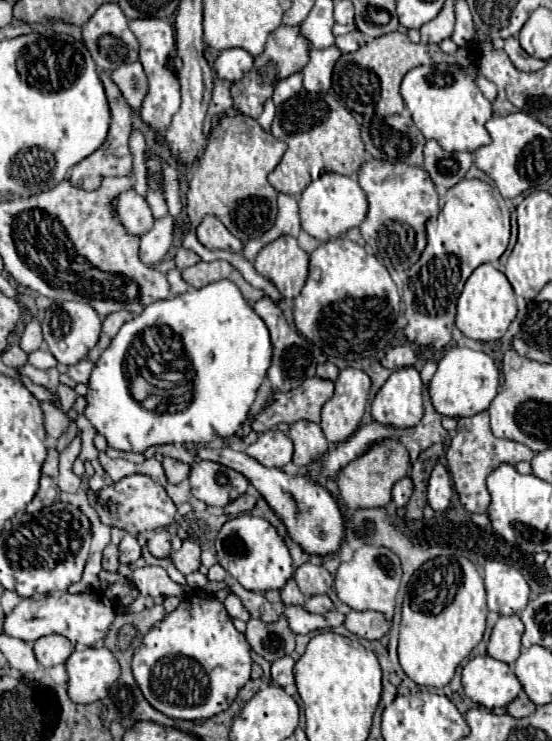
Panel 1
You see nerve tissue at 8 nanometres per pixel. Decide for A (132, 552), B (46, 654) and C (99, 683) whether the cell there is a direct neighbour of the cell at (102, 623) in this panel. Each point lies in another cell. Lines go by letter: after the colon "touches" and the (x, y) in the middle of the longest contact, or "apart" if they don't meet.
A: apart
B: touches (60, 635)
C: touches (90, 646)

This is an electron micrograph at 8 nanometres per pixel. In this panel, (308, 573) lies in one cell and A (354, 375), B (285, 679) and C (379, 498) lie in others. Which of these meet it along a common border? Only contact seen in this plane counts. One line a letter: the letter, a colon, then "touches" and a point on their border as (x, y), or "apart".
A: apart
B: apart
C: apart

